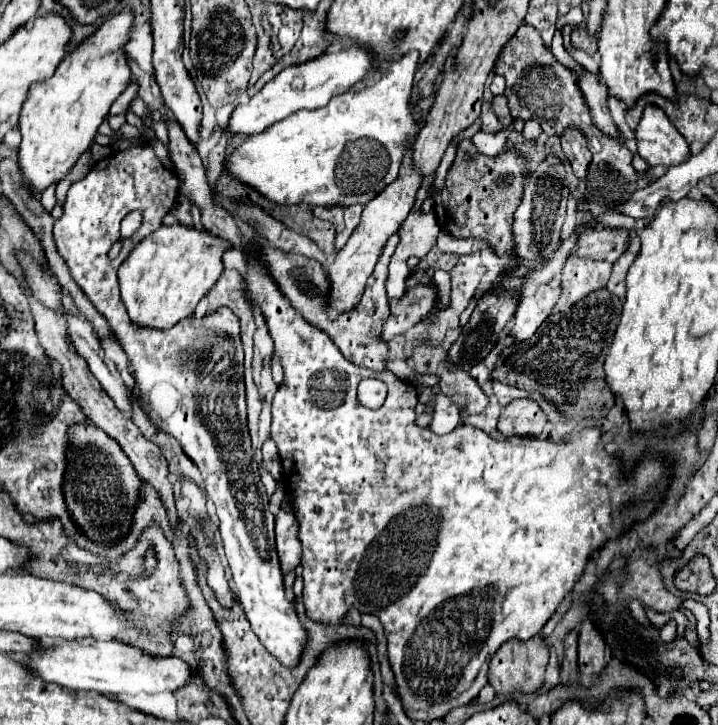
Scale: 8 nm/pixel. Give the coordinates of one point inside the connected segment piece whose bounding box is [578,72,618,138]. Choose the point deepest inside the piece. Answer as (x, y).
(595, 94)

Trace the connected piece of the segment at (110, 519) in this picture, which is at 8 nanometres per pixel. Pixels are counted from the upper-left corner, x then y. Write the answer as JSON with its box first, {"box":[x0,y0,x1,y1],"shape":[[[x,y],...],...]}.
{"box":[64,424,140,542],"shape":[[[78,424],[70,432],[72,448],[68,452],[68,472],[64,494],[72,518],[96,542],[108,542],[124,536],[132,524],[132,508],[140,496],[140,480],[128,456],[98,426]]]}

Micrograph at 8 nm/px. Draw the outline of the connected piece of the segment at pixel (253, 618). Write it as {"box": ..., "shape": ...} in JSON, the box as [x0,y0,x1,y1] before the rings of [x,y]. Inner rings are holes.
{"box":[54,146,306,666],"shape":[[[150,146],[126,148],[102,158],[84,180],[68,188],[64,212],[54,222],[54,242],[58,242],[58,252],[66,260],[74,282],[108,320],[126,352],[134,370],[134,388],[142,412],[158,430],[174,436],[198,466],[206,484],[204,490],[220,518],[232,588],[254,634],[284,666],[294,666],[304,650],[306,632],[298,622],[294,604],[284,596],[274,538],[274,514],[268,510],[268,494],[250,444],[240,318],[226,306],[212,312],[212,348],[208,344],[208,350],[194,350],[188,342],[188,332],[192,336],[196,332],[194,316],[180,320],[170,330],[136,326],[118,290],[118,266],[140,238],[152,234],[162,224],[162,218],[172,210],[172,202],[176,202],[178,184],[178,176],[156,158]],[[132,210],[140,210],[144,220],[132,238],[122,240],[120,222]],[[116,240],[122,240],[122,252],[116,260],[108,260],[108,250]],[[222,330],[228,330],[228,334]]]}

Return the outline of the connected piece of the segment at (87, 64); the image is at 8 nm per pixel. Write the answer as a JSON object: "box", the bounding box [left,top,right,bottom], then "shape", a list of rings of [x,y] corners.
{"box":[18,8,134,192],"shape":[[[124,8],[74,46],[68,58],[58,64],[52,78],[32,84],[18,124],[22,132],[18,164],[32,192],[46,190],[72,168],[78,156],[92,144],[98,126],[108,116],[114,100],[128,88],[130,66],[124,48],[130,42],[132,26],[134,12],[132,8]]]}

